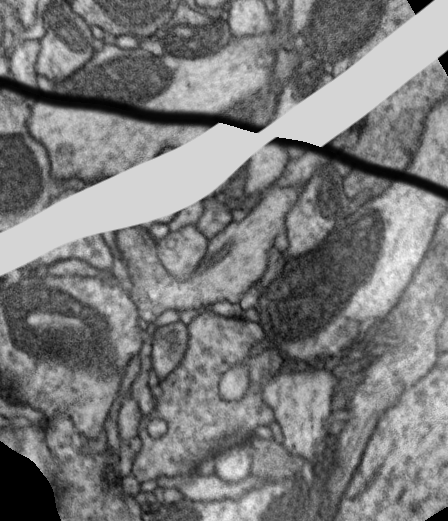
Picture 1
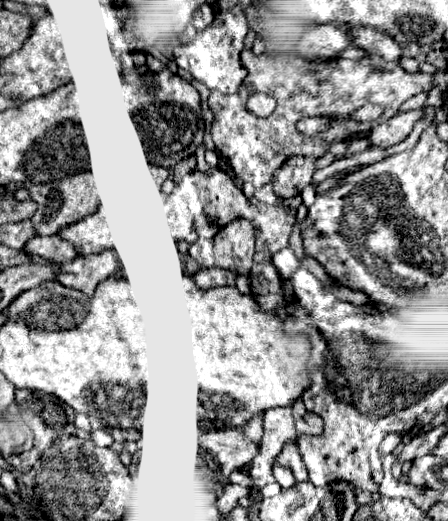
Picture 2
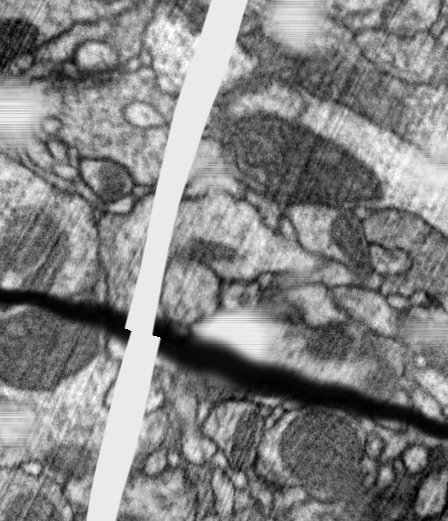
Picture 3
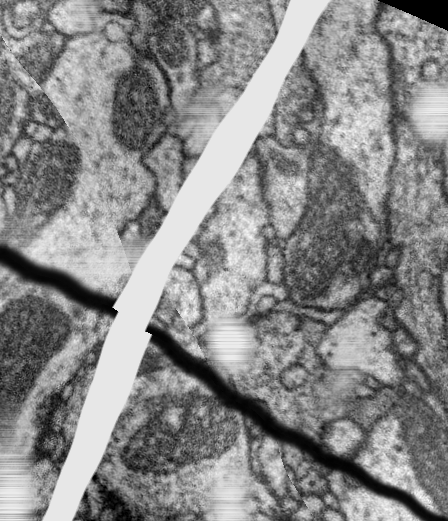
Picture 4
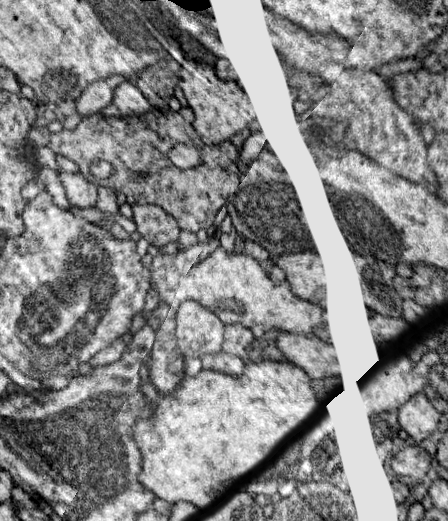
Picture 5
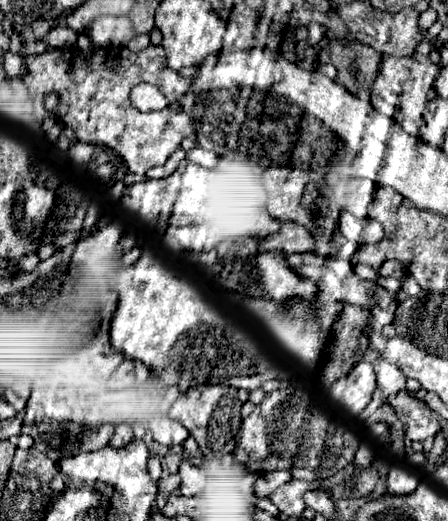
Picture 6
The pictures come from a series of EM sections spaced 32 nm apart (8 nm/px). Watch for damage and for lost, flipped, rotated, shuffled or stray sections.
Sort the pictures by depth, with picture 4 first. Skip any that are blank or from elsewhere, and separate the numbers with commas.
4, 2, 5, 1, 3, 6

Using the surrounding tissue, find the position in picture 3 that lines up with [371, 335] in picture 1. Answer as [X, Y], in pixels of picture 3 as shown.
[310, 85]

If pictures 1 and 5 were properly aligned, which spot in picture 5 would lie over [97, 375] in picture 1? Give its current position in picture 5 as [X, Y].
[74, 249]

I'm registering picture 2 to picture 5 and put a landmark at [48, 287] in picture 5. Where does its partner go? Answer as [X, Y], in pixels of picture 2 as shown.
[413, 224]

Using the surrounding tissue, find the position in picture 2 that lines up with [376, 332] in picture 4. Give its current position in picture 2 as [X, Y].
[202, 48]

